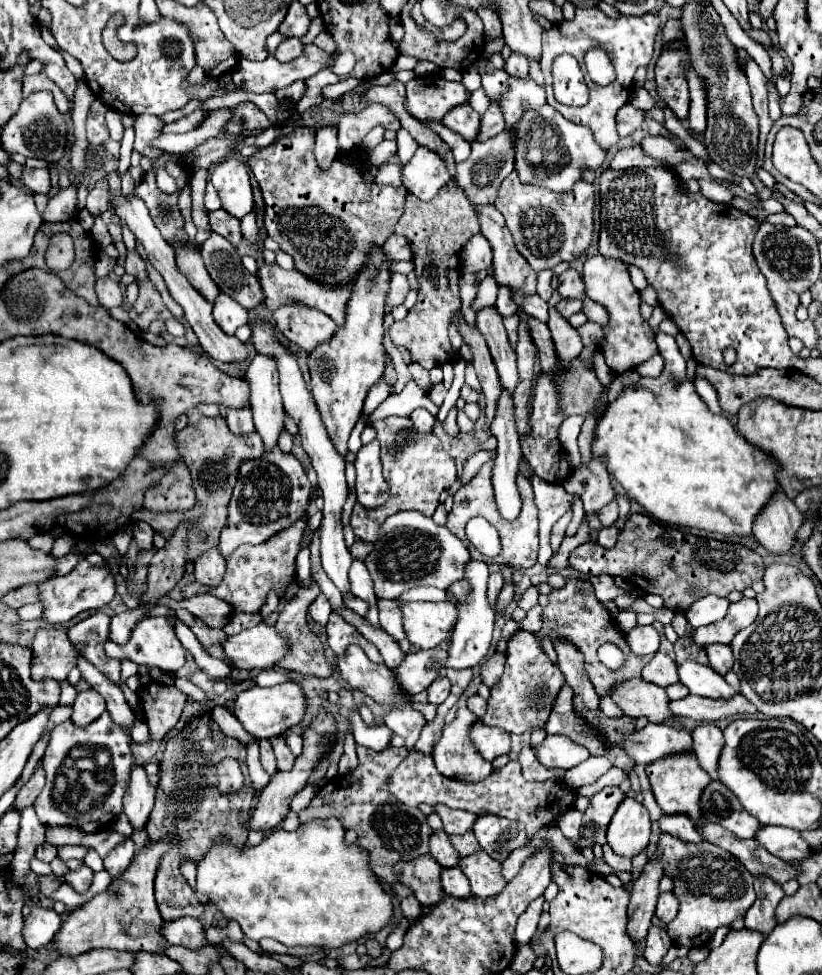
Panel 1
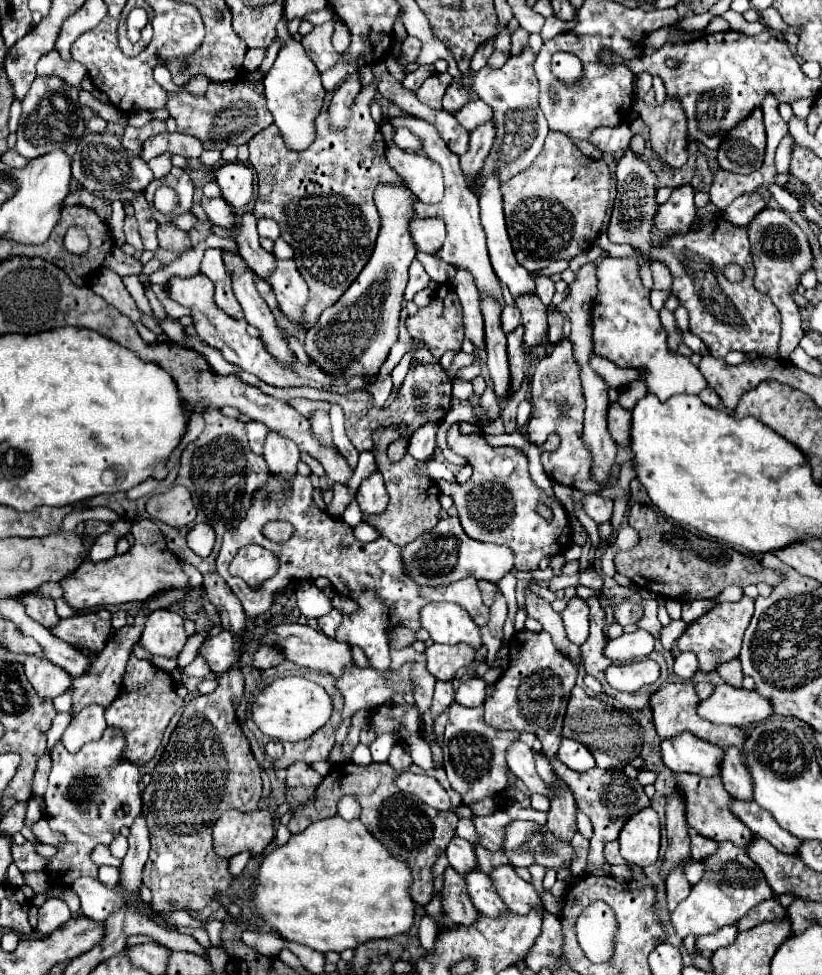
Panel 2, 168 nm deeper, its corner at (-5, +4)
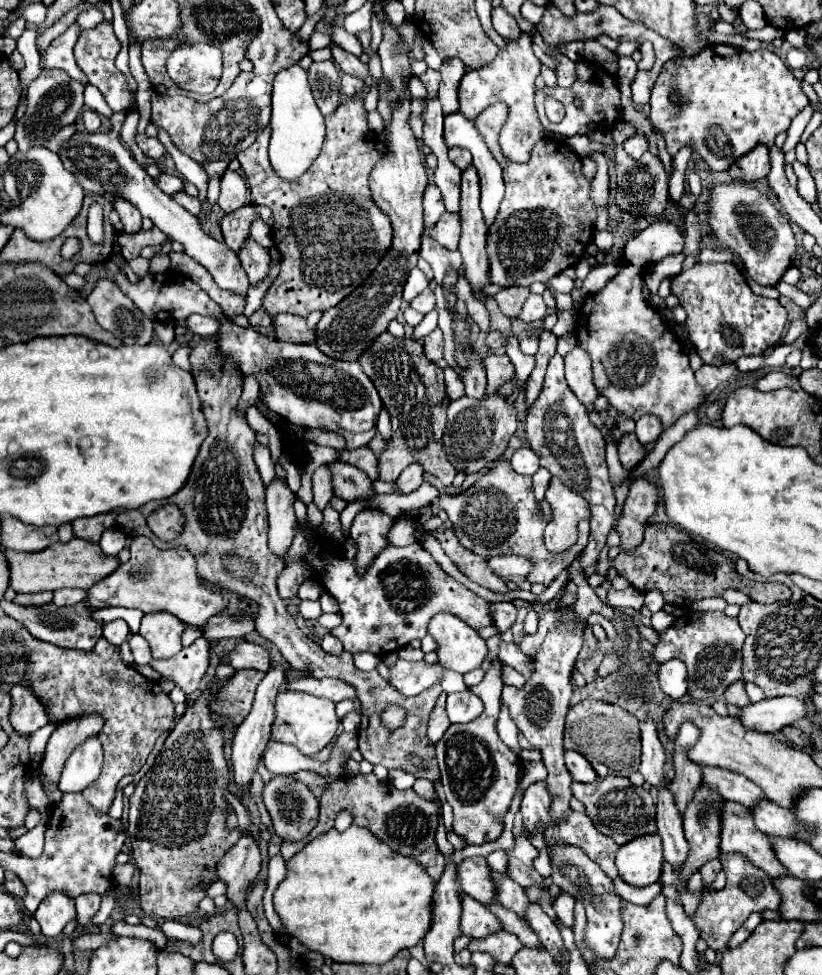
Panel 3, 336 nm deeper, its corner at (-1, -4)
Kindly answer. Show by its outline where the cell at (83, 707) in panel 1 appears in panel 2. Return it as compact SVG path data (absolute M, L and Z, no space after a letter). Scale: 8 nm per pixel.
M90 705L80 711L66 727L62 735L62 745L68 753L78 753L88 741L98 741L106 727L108 725L104 721L104 709L100 705Z

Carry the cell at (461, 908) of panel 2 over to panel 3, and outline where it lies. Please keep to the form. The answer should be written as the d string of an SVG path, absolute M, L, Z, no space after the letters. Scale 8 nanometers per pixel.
M466 893L460 895L462 899L462 919L460 919L460 931L468 937L486 937L488 933L500 931L500 921L484 909L482 903L468 897Z

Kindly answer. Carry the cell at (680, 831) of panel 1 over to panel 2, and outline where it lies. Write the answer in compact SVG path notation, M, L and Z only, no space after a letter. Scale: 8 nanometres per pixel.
M694 829L690 831L690 847L692 847L692 857L694 861L704 861L708 857L712 857L712 853L716 853L716 849L720 847L716 841L710 841L706 837L702 837L700 833L696 833Z

